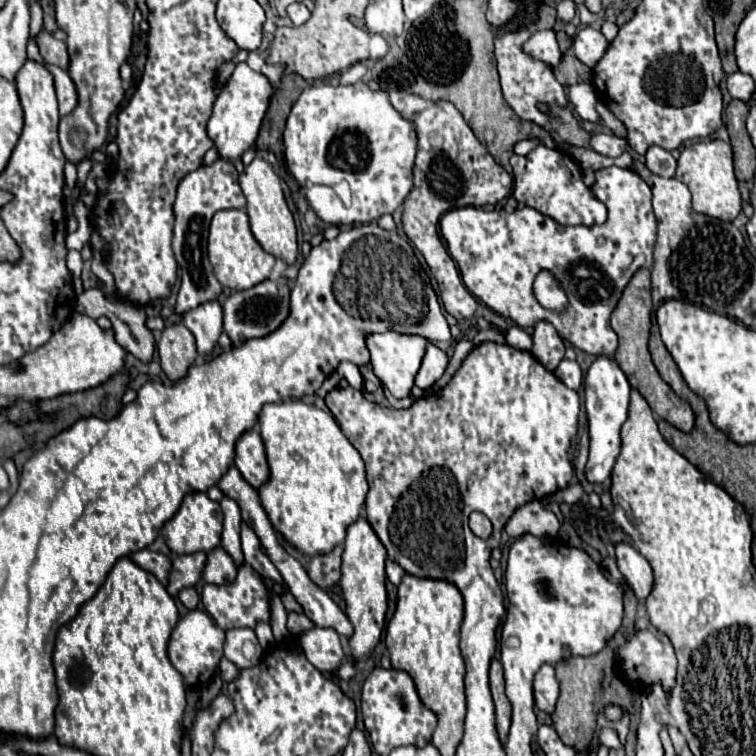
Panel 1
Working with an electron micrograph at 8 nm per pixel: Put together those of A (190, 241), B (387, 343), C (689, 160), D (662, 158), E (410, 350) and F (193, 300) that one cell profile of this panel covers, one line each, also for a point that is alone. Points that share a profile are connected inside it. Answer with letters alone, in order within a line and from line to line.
A F
B E
C
D

